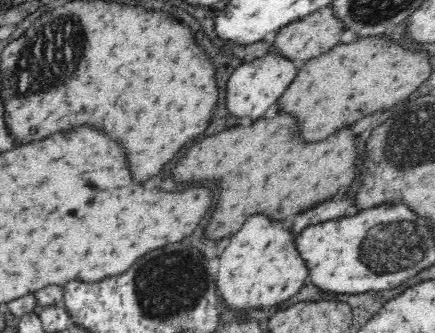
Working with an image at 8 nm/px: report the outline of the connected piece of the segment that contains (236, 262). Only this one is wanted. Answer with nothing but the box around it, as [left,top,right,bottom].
[217,214,309,308]

